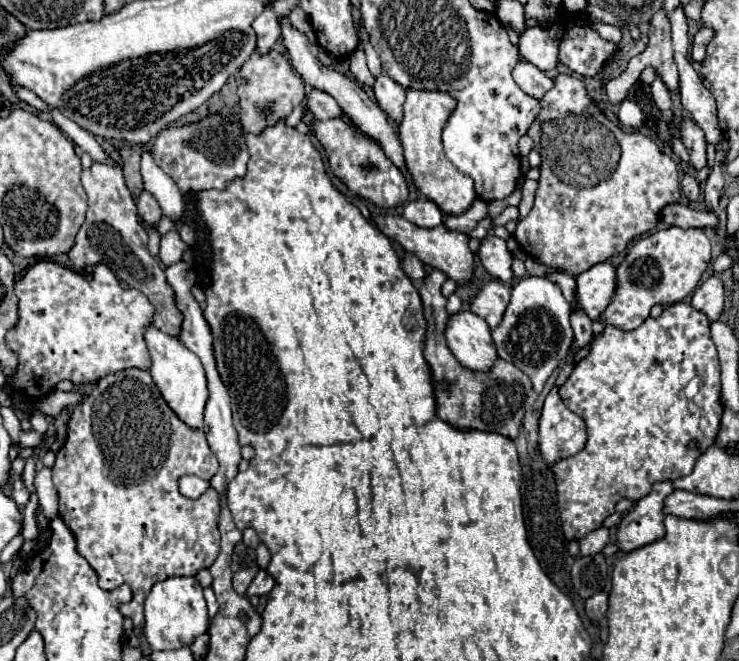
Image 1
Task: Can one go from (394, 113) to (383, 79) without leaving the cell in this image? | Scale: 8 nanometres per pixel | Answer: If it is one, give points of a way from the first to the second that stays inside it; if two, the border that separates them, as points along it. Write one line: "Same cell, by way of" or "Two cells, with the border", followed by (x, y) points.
Same cell, by way of (389, 92)

